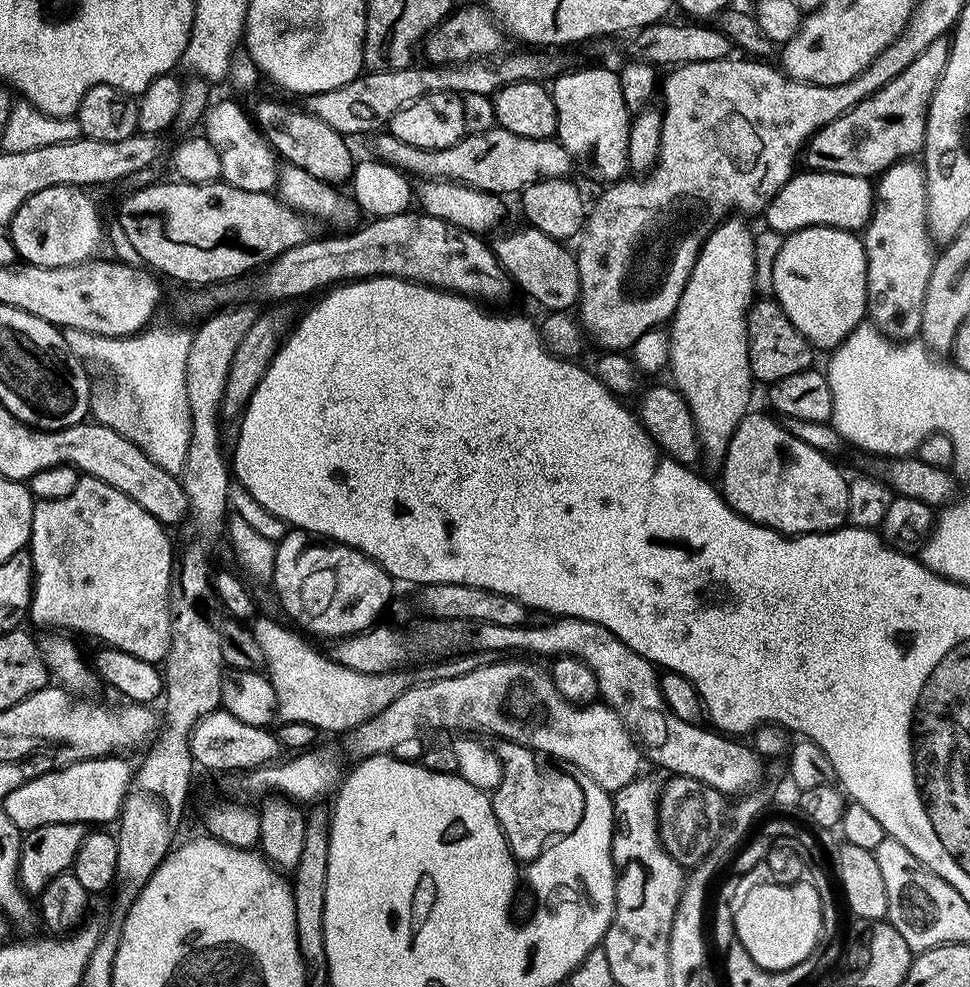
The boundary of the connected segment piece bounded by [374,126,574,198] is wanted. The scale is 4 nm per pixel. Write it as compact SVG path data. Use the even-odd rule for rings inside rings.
M499 126L486 130L482 134L466 134L458 142L454 142L454 146L445 148L410 146L410 142L402 142L402 138L392 135L388 130L381 131L376 138L375 159L393 164L417 181L449 180L451 184L465 184L483 192L493 192L495 196L501 198L507 197L507 192L519 194L526 186L534 186L534 182L542 182L546 178L565 178L569 175L568 171L574 167L572 155L564 149L559 139L522 138L518 134L510 134L510 130Z

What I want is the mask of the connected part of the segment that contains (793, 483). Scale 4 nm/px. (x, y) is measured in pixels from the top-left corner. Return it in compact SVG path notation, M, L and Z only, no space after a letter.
M749 411L748 415L742 418L742 422L738 422L738 430L734 430L734 438L730 438L730 446L724 455L718 484L725 502L739 516L775 532L783 532L786 536L804 536L808 532L832 532L841 527L847 521L849 477L844 477L836 469L836 460L831 455L825 455L814 446L807 445L806 442L799 441L787 433L781 421L773 418L767 411L756 411Z

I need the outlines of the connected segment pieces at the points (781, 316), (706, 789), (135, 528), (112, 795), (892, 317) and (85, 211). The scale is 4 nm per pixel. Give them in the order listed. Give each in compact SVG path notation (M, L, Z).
M757 299L748 309L748 353L750 354L750 370L753 381L762 382L767 386L782 378L790 378L790 374L805 372L813 367L812 355L814 349L801 334L794 322L782 310L775 299Z
M672 776L669 784L660 790L658 823L660 843L682 866L695 866L713 851L722 832L722 817L726 812L725 797L718 790L698 782L694 778Z
M81 475L78 486L66 494L66 498L53 500L36 500L34 504L34 518L32 519L32 539L30 541L30 555L32 558L32 605L28 607L31 623L36 623L44 630L59 630L64 634L77 634L86 632L90 636L97 636L101 645L125 651L142 662L159 665L165 661L171 650L172 640L172 584L174 581L174 548L172 540L168 537L169 529L161 524L154 514L142 510L134 498L122 494L114 486L102 482L93 476Z
M119 755L102 756L98 760L79 760L56 772L48 772L33 780L28 780L22 786L10 790L10 794L3 797L2 807L9 815L10 821L21 830L31 830L38 826L66 822L67 824L82 824L85 826L104 826L107 820L115 821L120 815L120 809L127 798L128 790L133 782L134 768L126 761L120 760Z
M912 158L891 164L881 172L874 184L872 216L862 232L868 287L867 315L885 336L897 342L907 341L920 331L923 303L934 261L934 244L928 234L928 195L924 182L924 169Z
M48 188L29 197L10 223L17 257L43 268L82 264L95 257L100 244L100 216L88 196L87 191L78 188Z

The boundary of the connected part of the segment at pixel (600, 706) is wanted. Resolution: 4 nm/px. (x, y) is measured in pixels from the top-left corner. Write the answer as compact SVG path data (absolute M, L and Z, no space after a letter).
M502 658L498 664L487 662L472 673L454 678L428 678L425 684L409 683L404 692L398 694L394 702L376 717L362 722L348 730L343 737L353 761L368 760L372 756L391 754L401 741L420 736L431 728L473 728L476 732L489 732L501 741L520 743L537 754L545 752L560 760L572 760L572 768L581 768L594 782L601 784L608 793L614 793L622 786L636 779L641 771L642 753L626 726L618 718L613 708L603 702L594 704L572 704L558 692L551 675L524 661Z

